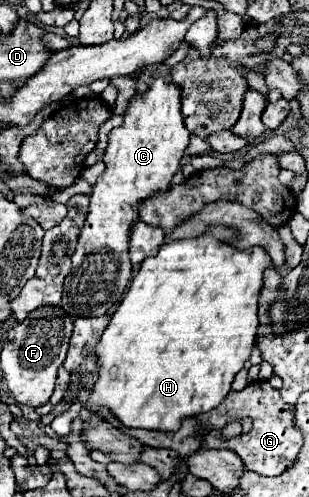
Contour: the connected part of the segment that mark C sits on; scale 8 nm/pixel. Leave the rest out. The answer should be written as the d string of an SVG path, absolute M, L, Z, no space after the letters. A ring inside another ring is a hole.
M156 77L146 93L136 93L126 107L124 123L112 129L104 151L106 171L98 177L90 195L90 211L80 231L72 255L72 273L60 307L72 317L100 317L110 313L122 299L132 279L128 257L128 231L138 219L138 201L170 187L172 175L180 169L180 159L188 147L190 133L182 119L180 87L164 77Z

